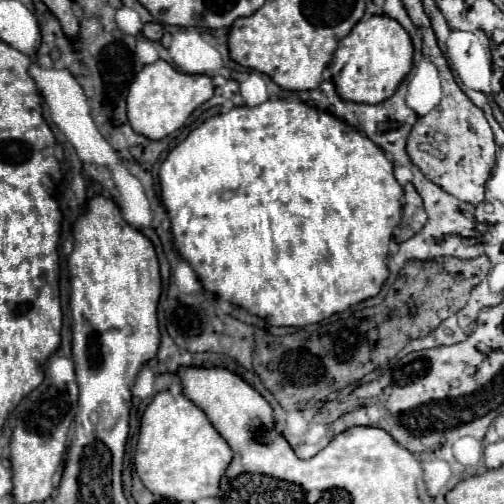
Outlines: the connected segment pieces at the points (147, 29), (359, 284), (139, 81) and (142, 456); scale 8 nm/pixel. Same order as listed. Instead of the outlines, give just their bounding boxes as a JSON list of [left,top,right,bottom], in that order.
[[141,22,163,40],[159,98,403,326],[127,60,213,140],[135,392,229,502]]

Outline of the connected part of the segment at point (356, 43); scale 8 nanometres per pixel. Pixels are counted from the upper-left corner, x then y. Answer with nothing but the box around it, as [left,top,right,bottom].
[329,16,413,104]

